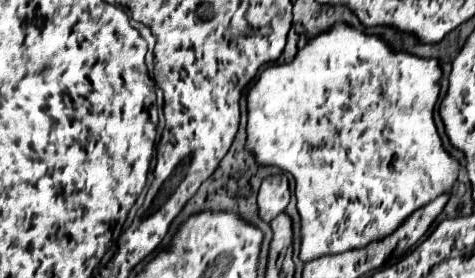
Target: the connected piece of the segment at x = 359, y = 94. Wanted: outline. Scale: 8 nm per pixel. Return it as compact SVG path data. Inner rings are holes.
M337 22L335 28L321 32L307 40L307 44L297 52L297 56L287 64L275 64L265 68L265 72L259 76L259 80L249 88L247 92L247 106L249 106L249 122L247 122L247 150L255 156L257 164L261 166L277 166L289 174L293 174L297 186L299 186L299 216L301 216L301 252L299 258L303 262L315 260L317 256L329 256L329 254L341 254L347 250L359 250L367 244L381 240L395 232L411 212L423 208L423 204L429 204L437 196L451 190L459 176L459 160L453 158L441 144L441 138L437 134L437 128L433 124L433 106L439 100L441 92L441 76L443 70L439 66L437 58L417 58L415 54L407 54L405 50L395 52L381 36L377 34L363 34L361 30ZM253 120L263 122L263 128L253 128Z

